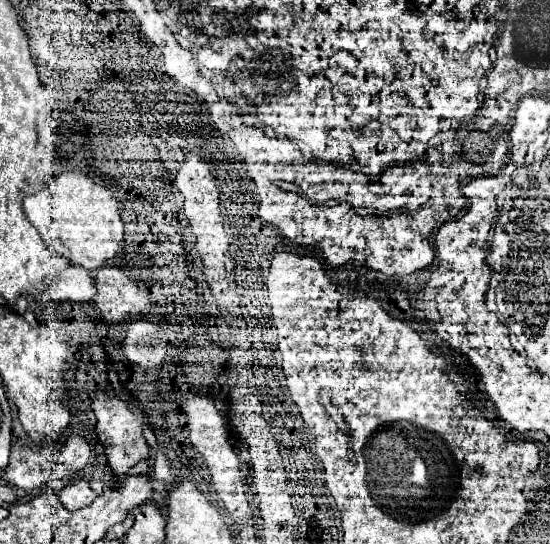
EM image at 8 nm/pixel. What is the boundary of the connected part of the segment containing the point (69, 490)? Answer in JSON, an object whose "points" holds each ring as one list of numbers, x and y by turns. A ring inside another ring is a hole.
{"points":[[74,484,62,488,58,492,58,496,60,496,66,510,80,510,80,508,92,504,96,498,96,494,92,490,74,490]]}

